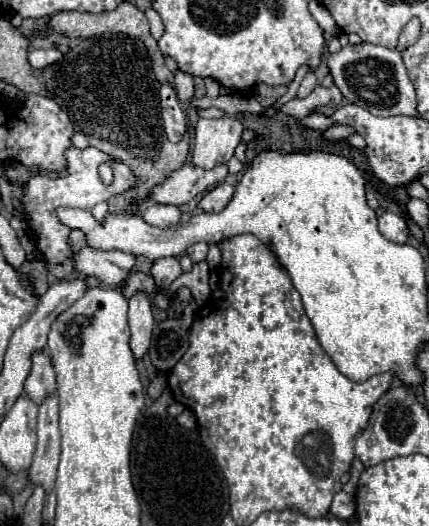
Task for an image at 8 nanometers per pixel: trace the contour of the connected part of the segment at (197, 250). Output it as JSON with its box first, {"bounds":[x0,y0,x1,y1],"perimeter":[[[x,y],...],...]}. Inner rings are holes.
{"bounds":[187,242,207,262],"perimeter":[[[197,242],[197,244],[189,246],[189,248],[187,248],[187,256],[189,256],[193,262],[205,260],[205,256],[207,256],[207,244],[205,244],[205,242]]]}

